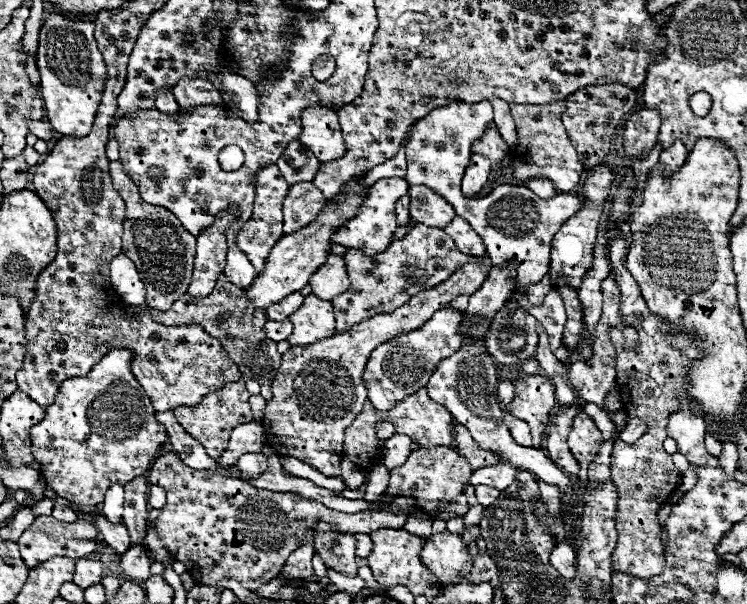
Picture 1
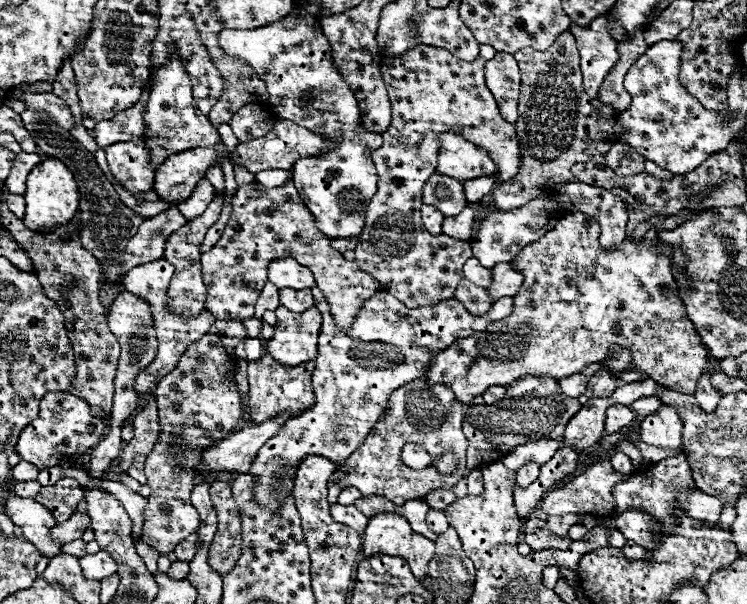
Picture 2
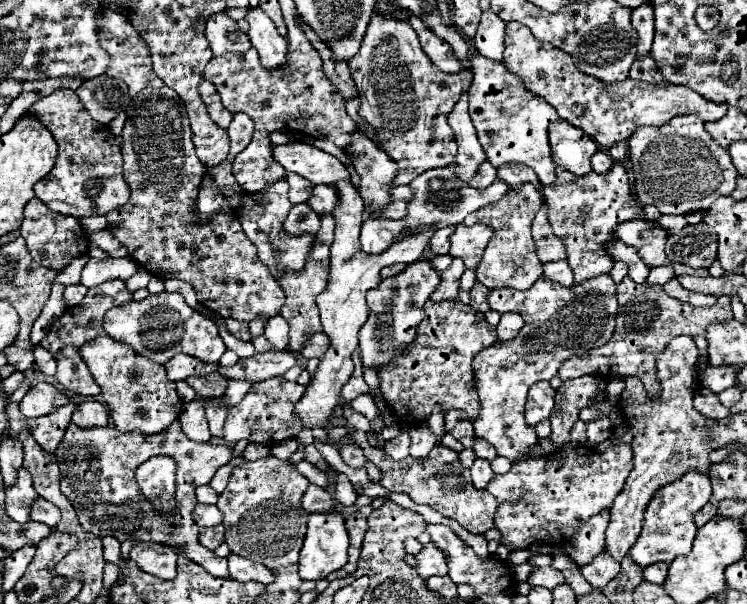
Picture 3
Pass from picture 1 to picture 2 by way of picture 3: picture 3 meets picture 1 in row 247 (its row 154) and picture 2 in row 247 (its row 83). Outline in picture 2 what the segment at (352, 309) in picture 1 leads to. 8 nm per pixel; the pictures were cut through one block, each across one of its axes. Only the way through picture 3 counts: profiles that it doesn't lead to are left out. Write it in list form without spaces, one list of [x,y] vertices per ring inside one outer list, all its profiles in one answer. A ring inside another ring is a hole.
[[[416,46],[408,50],[406,54],[398,56],[396,60],[382,60],[382,76],[388,88],[388,96],[392,102],[392,122],[388,130],[382,134],[384,144],[376,150],[372,150],[372,160],[376,164],[380,182],[378,182],[378,192],[370,200],[370,206],[366,210],[366,224],[360,234],[360,242],[354,248],[354,262],[358,264],[360,270],[372,274],[386,292],[390,292],[394,298],[398,298],[406,306],[434,306],[442,300],[448,300],[454,296],[454,290],[458,282],[464,278],[462,274],[462,264],[472,256],[470,242],[460,242],[460,240],[470,240],[472,236],[472,226],[474,226],[474,212],[472,208],[466,206],[458,216],[454,218],[444,218],[442,224],[442,234],[446,236],[432,236],[420,220],[420,206],[422,206],[422,186],[430,174],[436,170],[436,158],[440,150],[440,134],[448,130],[456,130],[462,134],[468,142],[484,148],[490,152],[490,158],[500,170],[500,180],[506,180],[518,172],[520,166],[520,146],[516,138],[516,130],[512,124],[508,124],[494,102],[494,96],[486,88],[484,82],[484,62],[492,58],[490,46],[482,46],[482,54],[474,62],[462,62],[454,58],[448,50],[444,48],[434,48],[434,46]]]

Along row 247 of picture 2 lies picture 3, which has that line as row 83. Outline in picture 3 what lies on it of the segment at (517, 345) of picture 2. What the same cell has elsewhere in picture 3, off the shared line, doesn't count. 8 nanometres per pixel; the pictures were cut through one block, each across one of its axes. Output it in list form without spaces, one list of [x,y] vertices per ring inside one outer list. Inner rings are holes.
[[[518,22],[506,24],[506,50],[502,62],[510,72],[522,76],[528,90],[550,102],[562,120],[582,128],[600,148],[626,142],[638,126],[662,126],[674,116],[684,114],[694,114],[704,122],[716,122],[728,110],[728,104],[708,102],[688,86],[674,86],[668,82],[648,84],[628,78],[622,84],[604,86],[594,76],[580,72],[570,54],[554,48],[552,44],[538,42],[532,32]]]

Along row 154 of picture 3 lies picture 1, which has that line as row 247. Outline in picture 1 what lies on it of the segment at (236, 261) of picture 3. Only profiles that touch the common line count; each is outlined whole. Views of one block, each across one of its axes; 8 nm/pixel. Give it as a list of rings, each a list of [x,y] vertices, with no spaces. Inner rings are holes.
[[[110,162],[110,176],[114,188],[126,202],[122,252],[138,266],[140,278],[146,286],[146,304],[154,310],[166,312],[182,294],[186,294],[192,282],[196,238],[182,228],[178,218],[170,210],[142,202],[136,184],[124,174],[120,162]]]

